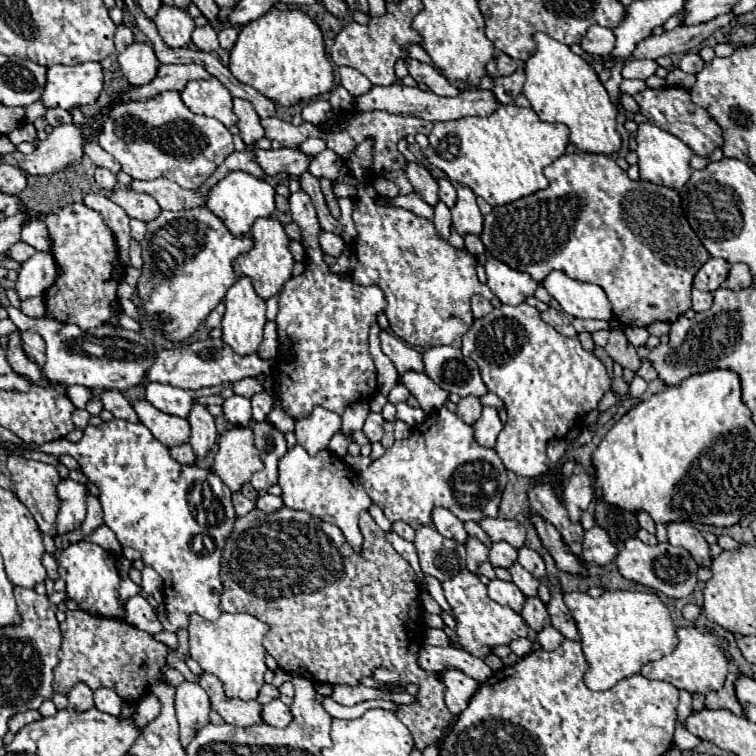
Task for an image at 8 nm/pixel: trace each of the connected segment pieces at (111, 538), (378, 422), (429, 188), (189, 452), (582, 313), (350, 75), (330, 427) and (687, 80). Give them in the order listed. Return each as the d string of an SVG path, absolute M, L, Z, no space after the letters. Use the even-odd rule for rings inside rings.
M107 525L99 527L97 531L93 531L93 535L91 535L91 537L87 537L87 539L91 539L91 541L93 541L93 543L97 543L97 545L101 545L103 549L109 549L109 551L111 551L111 553L115 553L117 557L121 555L121 543L117 541L115 533L113 533Z
M371 413L371 415L367 417L367 421L365 421L365 425L363 425L363 433L367 435L367 439L369 439L371 443L381 441L381 437L383 437L383 423L385 423L385 419L381 417L381 413Z
M409 161L407 167L405 167L405 175L409 179L409 183L413 185L415 193L429 205L435 205L439 201L439 195L437 195L437 181L433 179L433 175L419 163L413 163Z
M181 443L181 445L177 445L177 447L173 447L171 449L171 455L173 455L173 459L177 459L179 463L195 463L197 461L197 457L195 457L195 453L193 453L193 447L189 445L189 443Z
M551 271L541 283L549 295L561 305L561 309L579 319L605 319L613 317L609 299L599 285L581 283L567 277L561 271Z
M339 67L339 75L341 75L341 85L353 97L359 97L359 95L367 93L373 87L371 81L363 73L359 73L357 69L353 69L353 67Z
M313 409L305 419L295 421L297 443L301 443L309 455L315 455L321 449L327 449L335 431L341 429L341 417L327 409Z
M673 69L669 75L667 75L667 85L669 87L683 87L683 89L691 89L693 83L695 83L695 77L681 71L681 69Z

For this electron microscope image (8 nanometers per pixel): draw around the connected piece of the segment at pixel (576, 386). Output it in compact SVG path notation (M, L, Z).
M527 303L515 307L501 305L495 307L489 315L475 319L471 329L463 337L461 351L463 355L477 361L487 389L505 401L509 421L497 437L495 451L499 453L509 471L523 477L543 475L551 465L551 461L545 455L547 441L567 437L567 433L597 407L605 391L611 389L611 381L603 363L593 353L585 351L579 339L569 339L557 333L549 323L541 321L541 313Z

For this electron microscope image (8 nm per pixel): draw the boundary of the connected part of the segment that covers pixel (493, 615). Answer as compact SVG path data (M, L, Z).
M463 569L449 581L443 581L443 593L451 605L453 617L457 621L457 625L455 625L457 637L453 639L455 647L463 647L463 651L467 651L479 659L485 659L487 655L493 653L495 647L509 645L515 639L527 637L529 627L525 625L523 617L517 611L493 601L487 593L487 587L479 581L479 577L475 573L469 573L469 569Z

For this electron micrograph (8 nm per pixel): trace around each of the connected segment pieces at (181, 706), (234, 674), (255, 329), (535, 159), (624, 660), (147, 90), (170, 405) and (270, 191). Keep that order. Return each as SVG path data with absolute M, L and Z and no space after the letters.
M183 681L177 687L175 711L181 725L181 743L183 747L187 747L187 743L195 737L195 733L209 723L211 707L205 689L201 689L199 683Z
M223 613L217 621L207 621L201 615L191 615L189 623L189 653L201 665L203 671L215 673L229 697L239 697L243 701L255 699L261 685L265 683L263 675L267 671L265 665L265 647L263 637L269 631L261 619L249 613Z
M249 277L239 281L225 295L225 317L223 317L223 341L233 347L239 355L255 353L263 341L265 299L257 297Z
M501 105L487 117L461 117L457 121L435 123L429 135L429 149L425 151L427 161L439 167L451 181L457 181L469 189L477 197L483 197L489 205L505 205L527 197L539 189L545 189L549 181L543 175L543 169L551 165L557 157L565 153L569 145L569 129L561 123L545 123L537 117L533 109L517 107L517 105Z
M605 591L601 597L591 597L587 593L565 593L565 605L569 607L577 629L581 633L583 655L589 661L589 671L585 673L585 683L593 691L605 691L623 681L625 677L633 677L641 671L641 665L649 661L659 661L665 653L673 651L677 645L677 629L671 619L669 607L653 593L653 591Z
M191 63L191 65L159 65L159 71L157 71L157 75L155 75L155 79L151 83L133 89L125 97L131 97L131 99L151 99L157 93L181 91L181 89L185 89L185 85L189 81L209 79L209 77L211 77L211 73L205 67L195 65L195 63Z
M149 383L145 393L145 399L157 407L163 413L175 415L175 417L187 417L189 409L193 407L193 401L197 397L205 397L205 395L215 395L221 391L221 387L209 387L209 389L177 389L173 385L165 385L165 383Z
M245 171L227 173L213 189L209 189L209 197L205 205L227 225L233 235L245 235L253 227L253 221L259 217L269 217L275 211L275 189L263 181L253 177Z

